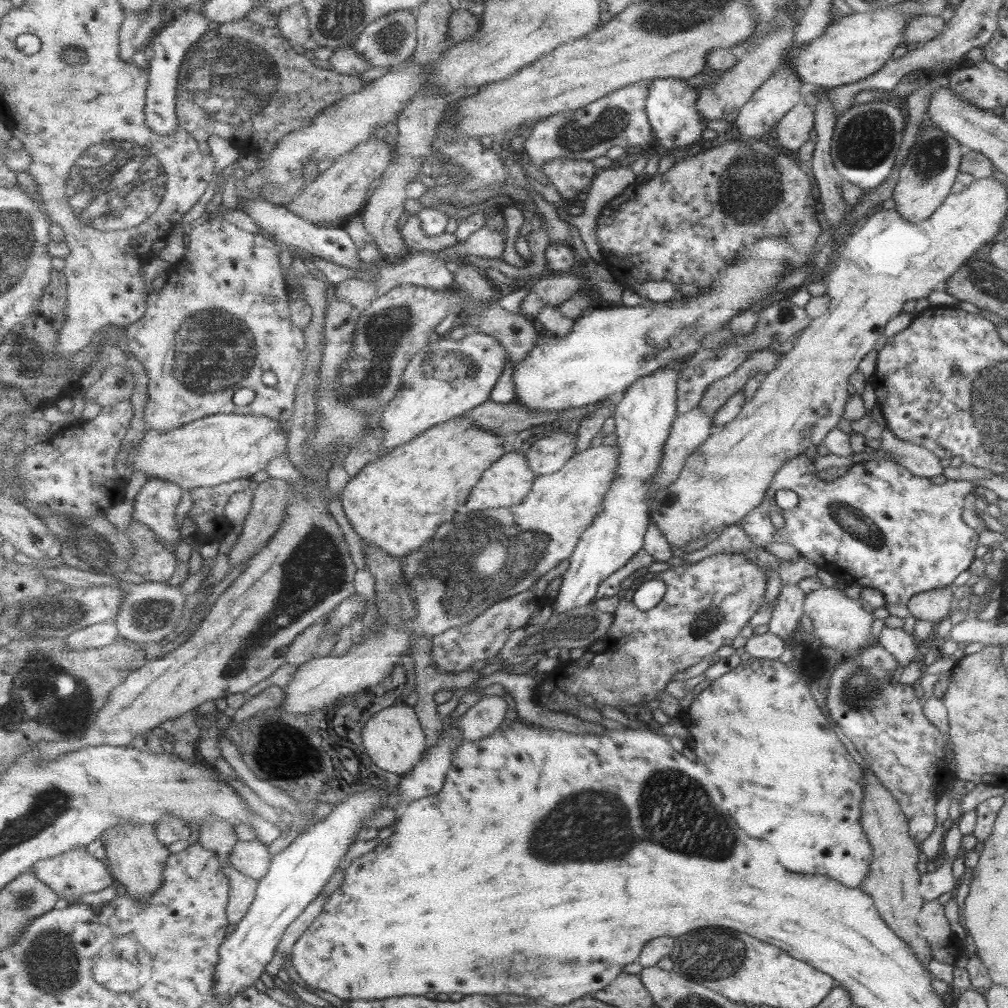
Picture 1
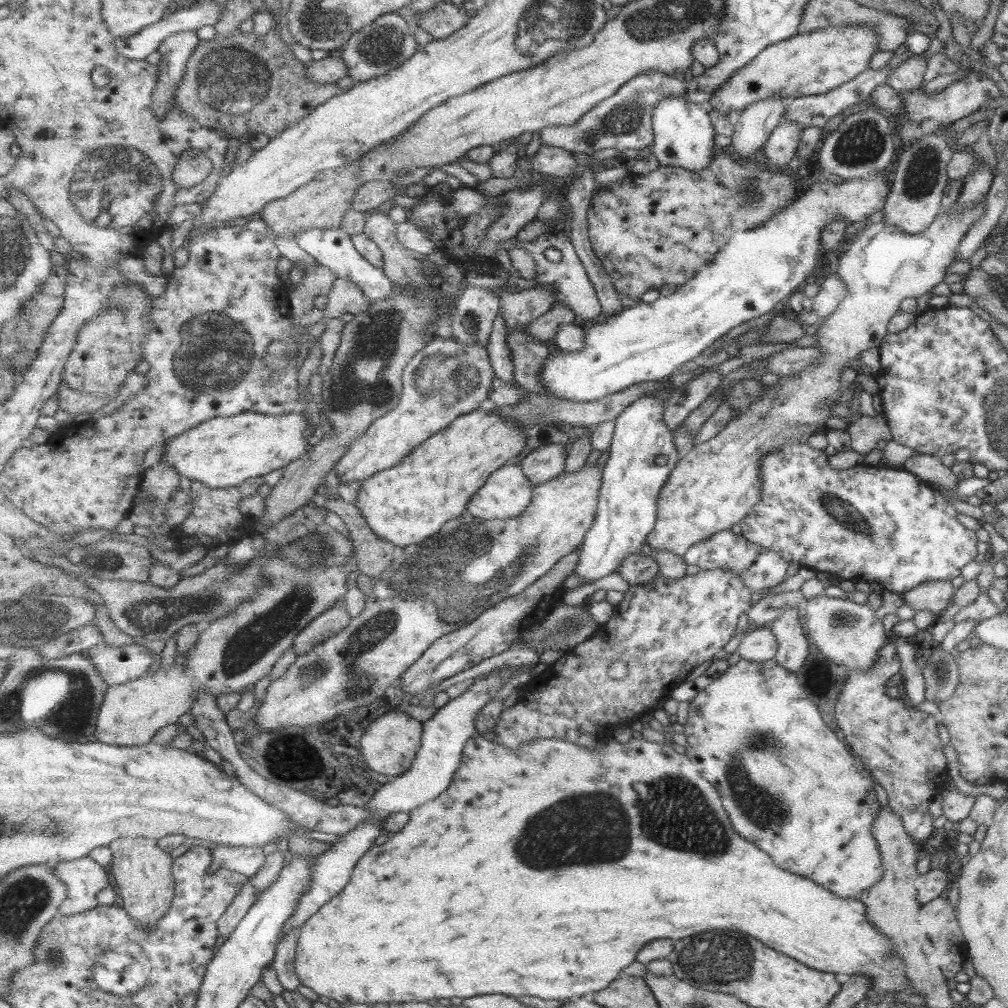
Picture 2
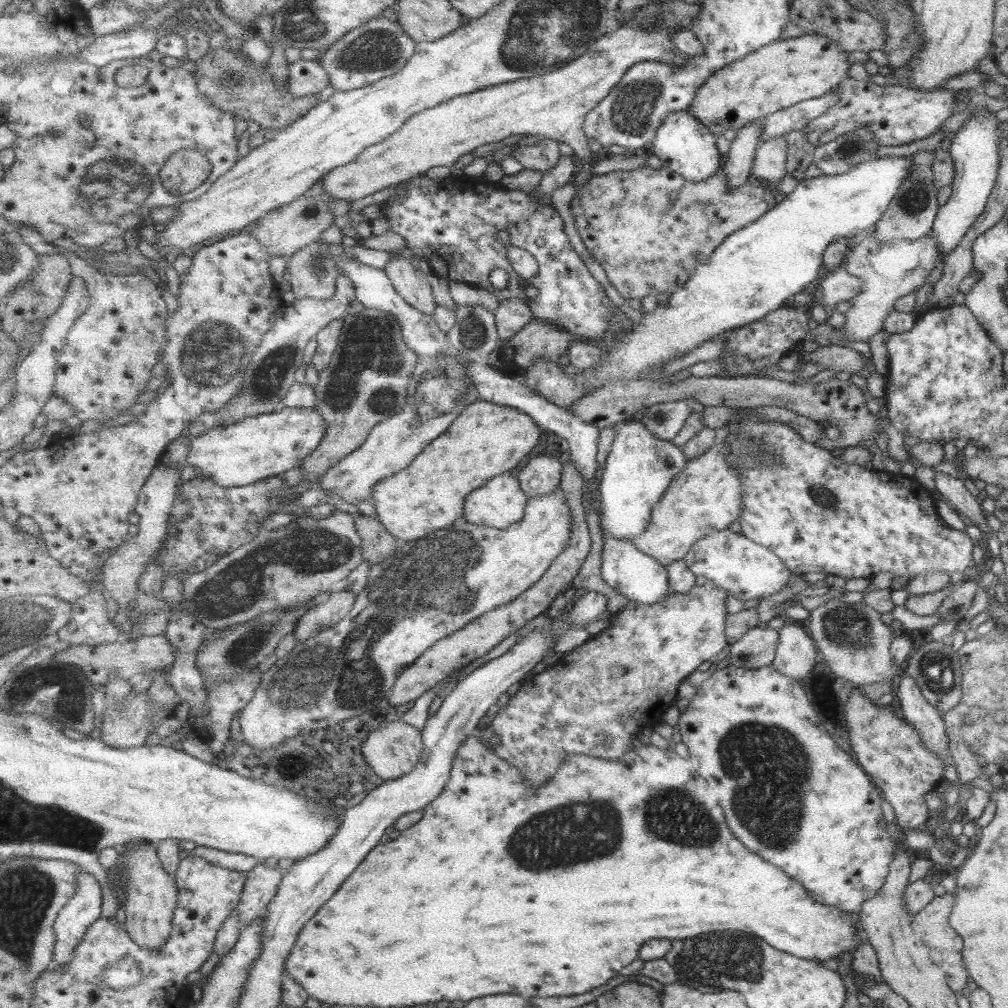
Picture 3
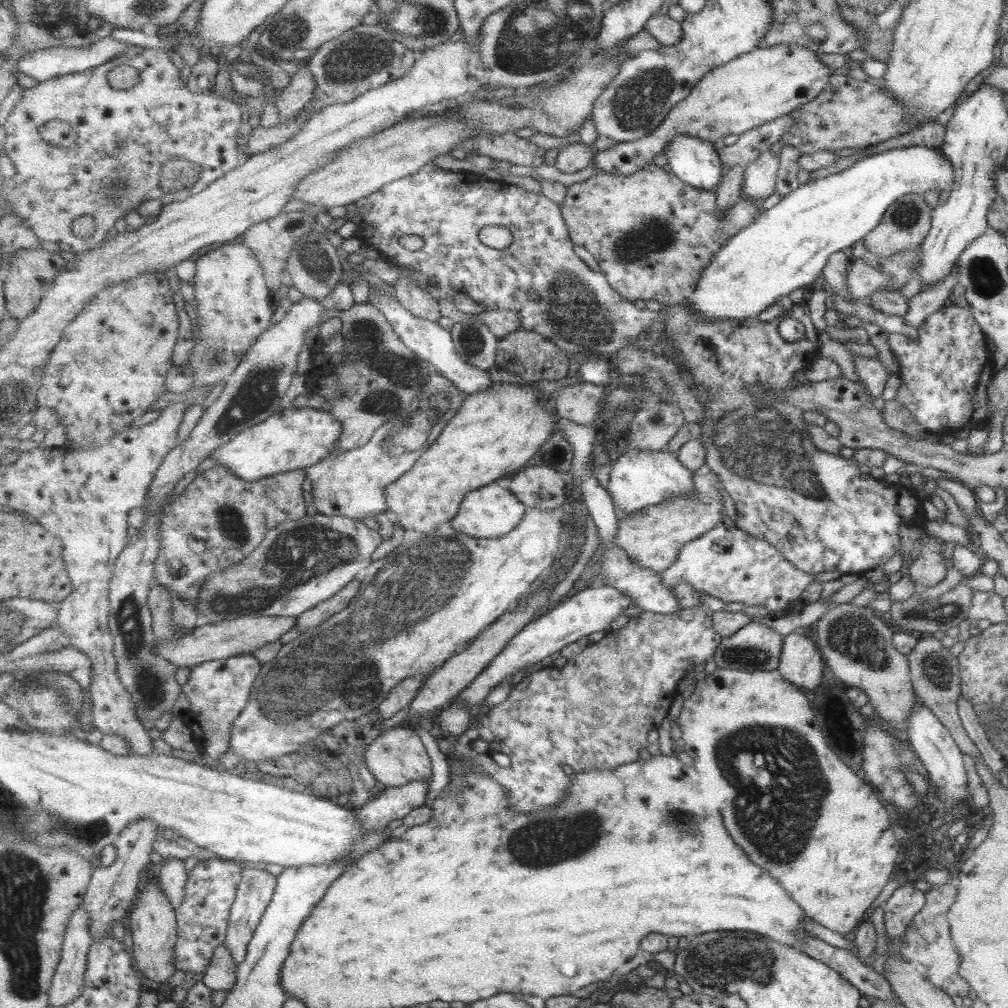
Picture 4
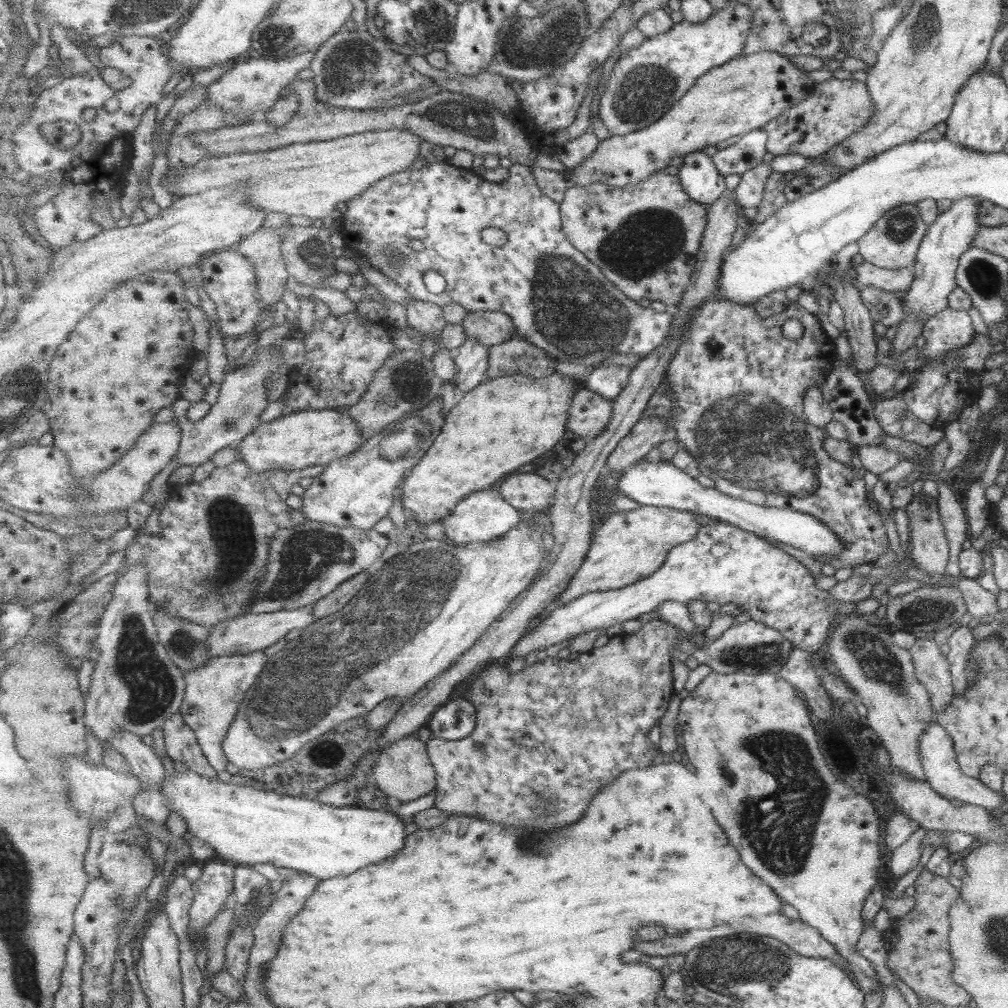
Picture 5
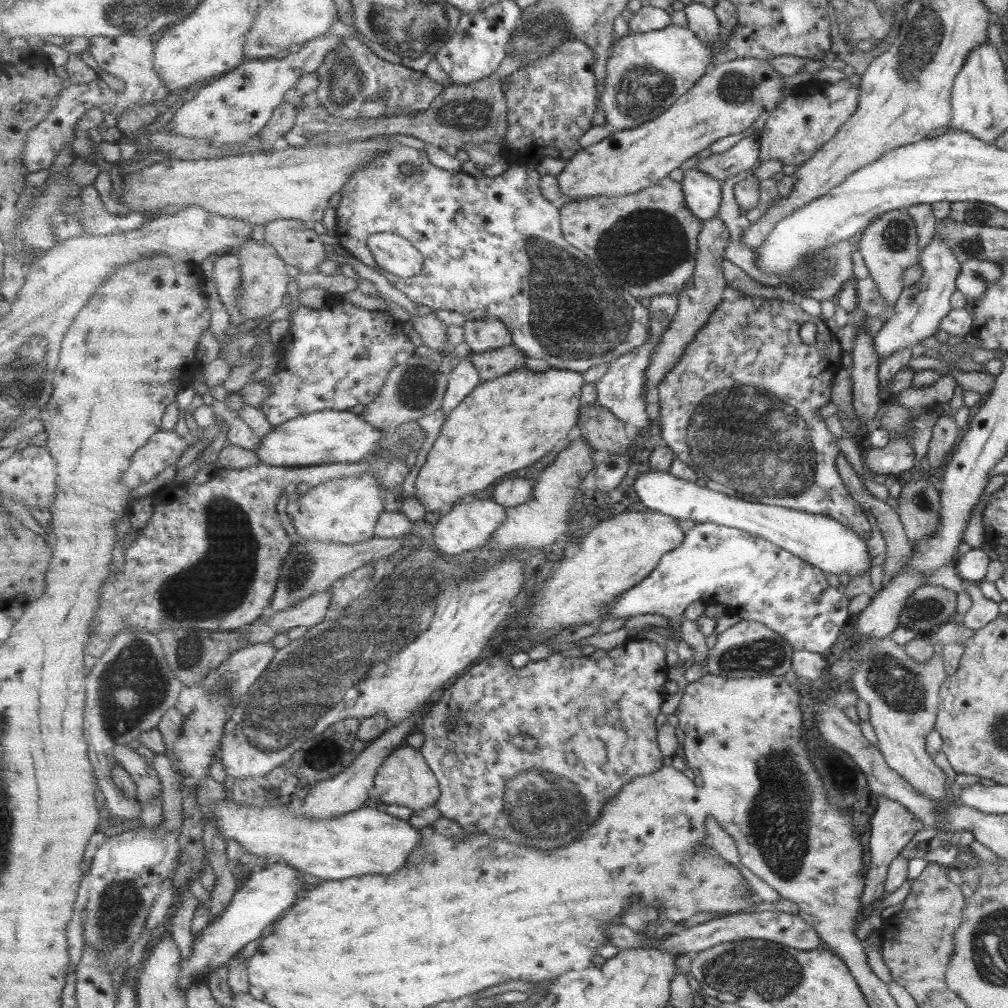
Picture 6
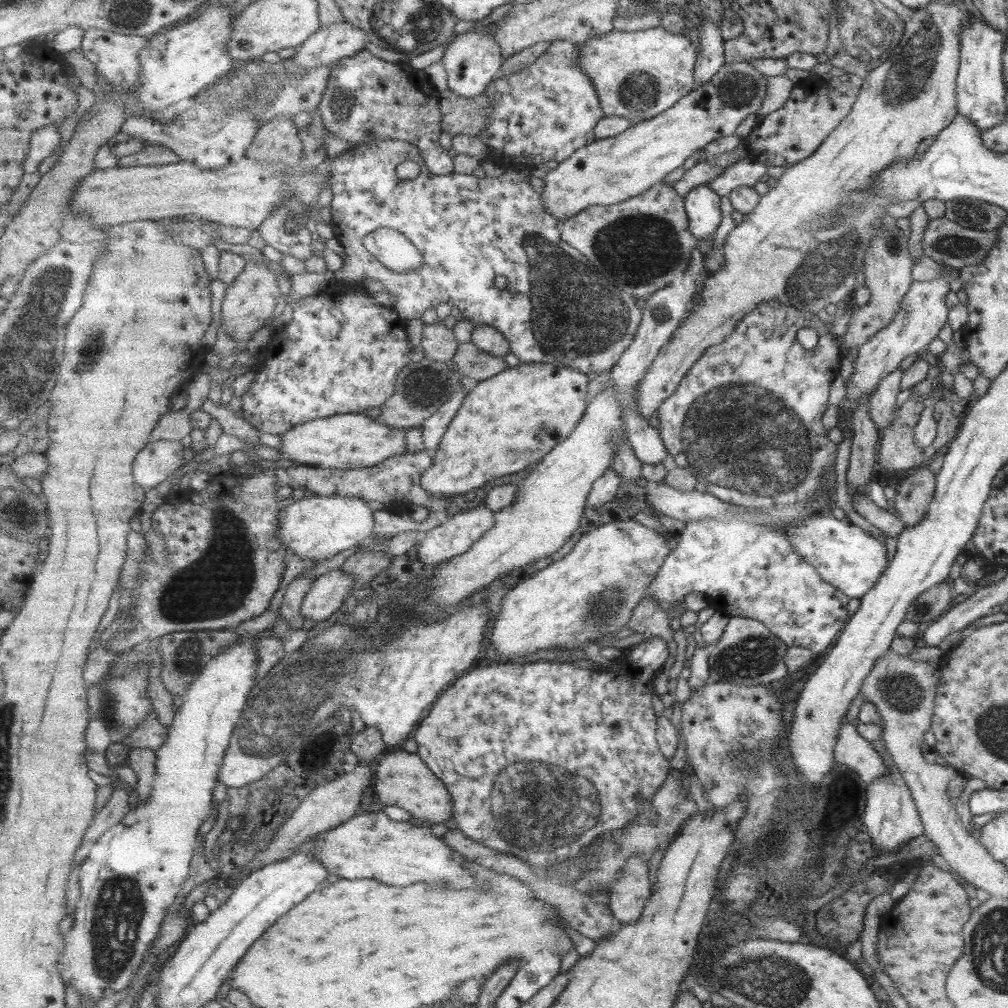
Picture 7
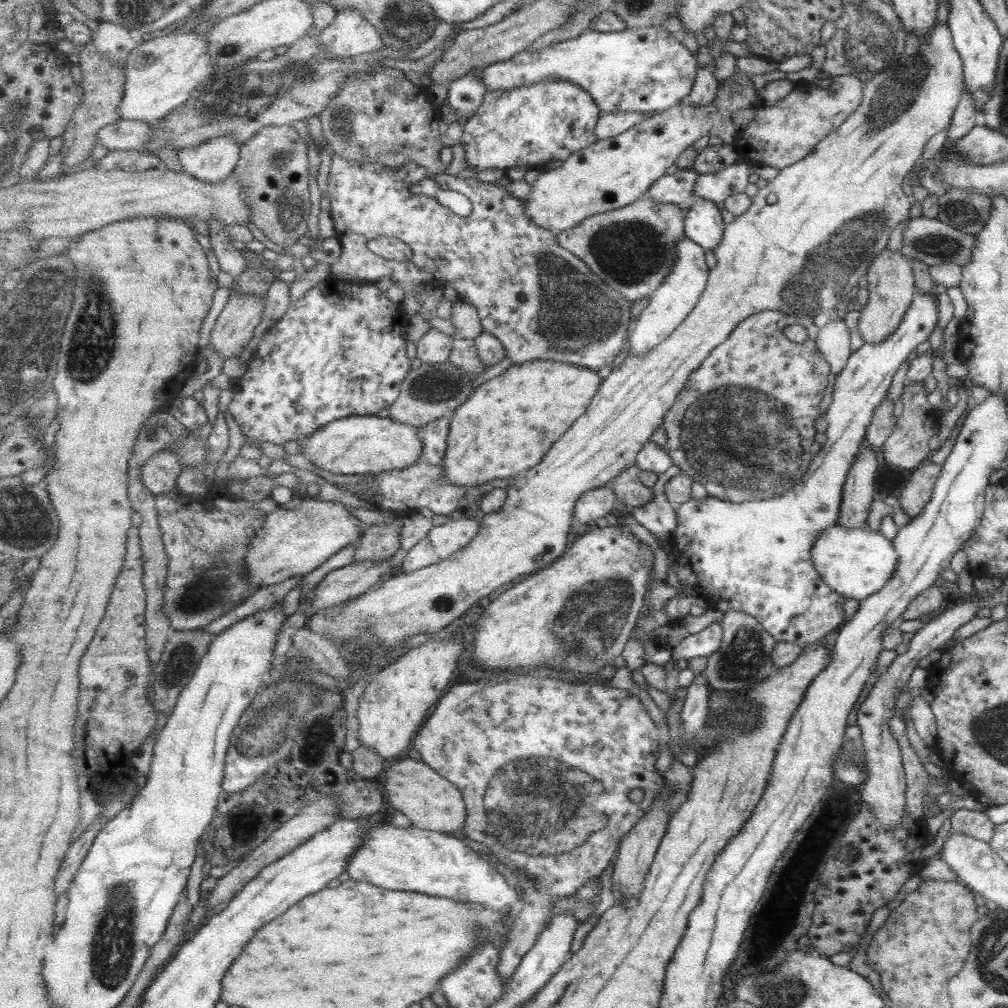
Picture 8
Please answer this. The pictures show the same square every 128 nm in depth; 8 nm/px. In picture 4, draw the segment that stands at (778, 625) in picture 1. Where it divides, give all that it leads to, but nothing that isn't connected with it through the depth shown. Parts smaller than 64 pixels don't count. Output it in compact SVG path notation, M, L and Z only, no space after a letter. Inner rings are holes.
M794 629L782 641L782 655L777 670L805 692L820 684L823 657L813 638Z

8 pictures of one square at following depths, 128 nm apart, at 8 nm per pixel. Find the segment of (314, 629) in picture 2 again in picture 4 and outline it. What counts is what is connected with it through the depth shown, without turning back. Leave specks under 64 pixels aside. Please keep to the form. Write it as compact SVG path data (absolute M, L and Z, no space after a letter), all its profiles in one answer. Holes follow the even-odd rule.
M363 576L354 580L348 587L343 588L331 600L326 600L326 603L318 605L317 608L302 613L298 617L298 627L302 632L324 624L324 622L330 620L332 616L349 608L354 598L356 598L360 592L362 577Z

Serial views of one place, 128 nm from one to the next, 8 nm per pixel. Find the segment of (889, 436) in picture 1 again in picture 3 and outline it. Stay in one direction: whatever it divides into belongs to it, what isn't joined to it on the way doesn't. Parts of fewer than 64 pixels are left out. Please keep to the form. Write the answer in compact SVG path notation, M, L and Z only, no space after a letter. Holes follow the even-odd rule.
M935 472L935 474L936 490L950 502L952 508L958 513L968 516L972 524L981 530L983 537L990 536L992 528L986 520L983 508L976 497L964 487L962 480L952 478L950 474L941 474L940 472Z

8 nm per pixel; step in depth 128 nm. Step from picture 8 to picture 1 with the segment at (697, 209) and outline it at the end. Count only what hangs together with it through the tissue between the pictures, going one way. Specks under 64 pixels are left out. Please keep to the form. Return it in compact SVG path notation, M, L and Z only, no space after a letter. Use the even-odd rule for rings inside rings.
M674 77L659 78L650 85L649 116L653 124L655 136L666 150L674 153L680 162L686 155L685 146L694 144L702 134L702 114L697 108L698 89L688 84L686 79Z

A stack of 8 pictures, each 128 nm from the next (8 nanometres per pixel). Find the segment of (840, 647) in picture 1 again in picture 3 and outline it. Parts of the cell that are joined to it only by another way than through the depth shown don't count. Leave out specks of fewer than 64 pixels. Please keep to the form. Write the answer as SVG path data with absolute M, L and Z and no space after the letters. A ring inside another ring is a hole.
M828 600L810 611L804 626L832 672L862 686L890 681L896 675L902 675L902 667L894 666L890 654L890 645L896 633L880 619L880 615L863 602L845 604L840 600Z

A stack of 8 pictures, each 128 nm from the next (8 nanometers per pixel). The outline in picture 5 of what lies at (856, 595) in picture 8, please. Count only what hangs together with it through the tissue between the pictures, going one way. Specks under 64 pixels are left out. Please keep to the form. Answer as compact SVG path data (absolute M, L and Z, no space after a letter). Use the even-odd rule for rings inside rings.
M651 457L646 459L638 463L636 467L630 467L623 472L619 481L619 490L642 506L674 507L674 510L692 511L700 516L702 514L712 516L714 520L720 520L758 535L761 541L762 538L775 539L800 548L812 556L828 555L828 558L833 558L842 549L842 542L838 540L838 536L814 516L802 514L790 508L770 508L752 504L750 501L738 500L737 497L728 496L714 487L707 488L700 485L688 472L674 465L673 462L657 463Z

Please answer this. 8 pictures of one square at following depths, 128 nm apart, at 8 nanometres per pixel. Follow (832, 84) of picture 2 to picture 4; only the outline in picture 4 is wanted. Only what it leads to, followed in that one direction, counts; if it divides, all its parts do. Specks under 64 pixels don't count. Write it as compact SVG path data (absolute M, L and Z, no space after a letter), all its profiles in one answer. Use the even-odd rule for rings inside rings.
M784 43L757 47L746 55L713 68L700 80L686 100L670 112L665 124L655 133L634 142L620 142L595 156L594 167L615 175L634 175L670 150L678 135L694 135L702 140L722 141L728 135L740 135L814 100L832 76L825 57L806 45Z

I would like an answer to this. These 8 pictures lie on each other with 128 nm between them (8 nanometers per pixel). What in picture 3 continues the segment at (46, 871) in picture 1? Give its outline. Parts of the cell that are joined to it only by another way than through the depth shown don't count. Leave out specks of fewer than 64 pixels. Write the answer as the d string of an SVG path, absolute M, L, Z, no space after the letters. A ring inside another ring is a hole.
M88 870L77 876L78 894L62 909L57 920L57 948L54 965L68 965L74 959L76 948L81 946L90 927L100 920L102 914L102 884Z

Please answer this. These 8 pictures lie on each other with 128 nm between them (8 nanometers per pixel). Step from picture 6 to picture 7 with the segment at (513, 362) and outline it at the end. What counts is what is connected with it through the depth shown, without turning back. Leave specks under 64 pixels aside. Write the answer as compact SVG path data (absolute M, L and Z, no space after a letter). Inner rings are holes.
M472 342L461 344L455 361L460 372L476 382L488 380L509 369L504 358L493 356Z

